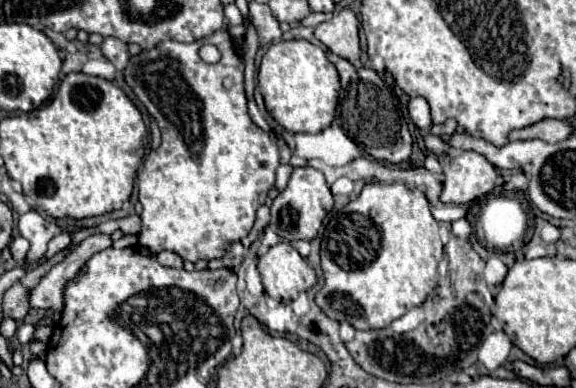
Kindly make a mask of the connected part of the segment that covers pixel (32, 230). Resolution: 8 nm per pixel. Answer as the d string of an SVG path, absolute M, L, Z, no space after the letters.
M28 210L18 218L18 230L20 236L24 236L30 242L30 252L26 254L26 260L22 266L30 262L38 262L46 256L48 242L62 232L62 226L58 226L52 220L46 220L36 210Z

